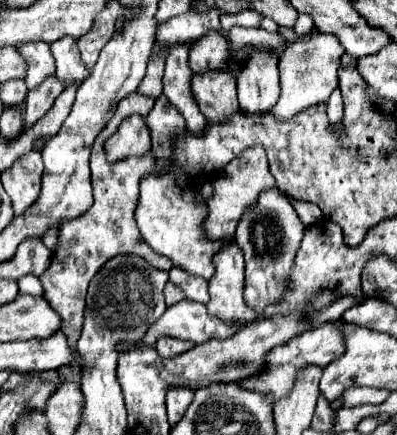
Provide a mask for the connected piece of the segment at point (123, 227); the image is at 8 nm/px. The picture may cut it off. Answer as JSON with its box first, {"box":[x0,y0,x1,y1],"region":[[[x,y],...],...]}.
{"box":[39,92,173,350],"region":[[[139,92],[125,96],[119,102],[111,122],[95,138],[93,152],[91,152],[91,172],[93,172],[91,184],[93,184],[95,202],[85,214],[81,214],[73,220],[61,222],[53,260],[51,260],[49,268],[39,276],[39,280],[43,284],[43,298],[49,300],[49,306],[53,306],[53,310],[57,310],[57,314],[61,316],[61,332],[67,336],[67,342],[73,350],[75,350],[77,338],[81,334],[81,326],[83,326],[83,308],[85,308],[87,286],[89,286],[91,278],[97,274],[97,270],[107,260],[111,260],[117,254],[135,254],[135,256],[141,256],[147,264],[155,266],[157,270],[171,270],[171,266],[173,266],[169,262],[169,258],[157,254],[153,248],[149,248],[149,246],[145,246],[145,242],[141,242],[141,234],[137,234],[137,224],[133,218],[139,182],[145,176],[149,176],[151,172],[157,176],[161,174],[155,154],[147,152],[145,156],[131,156],[131,158],[109,164],[105,158],[105,148],[103,148],[105,140],[117,130],[117,126],[123,122],[125,116],[129,116],[129,114],[147,116],[149,110],[153,108],[153,102],[155,102],[153,98],[141,96]]]}

